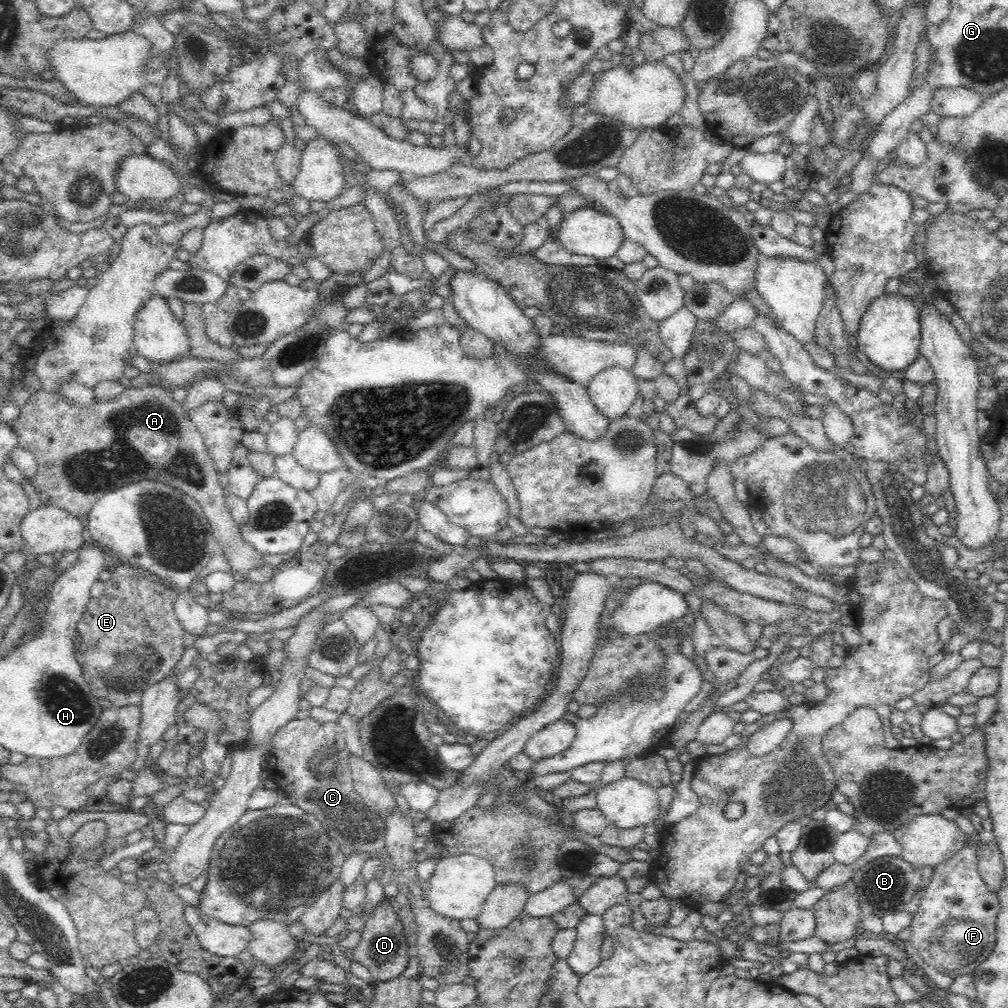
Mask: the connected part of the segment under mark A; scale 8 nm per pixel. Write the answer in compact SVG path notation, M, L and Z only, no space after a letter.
M157 386L128 387L114 400L97 401L92 406L74 406L56 392L41 391L32 394L24 406L20 406L19 417L10 422L18 435L18 447L22 447L34 454L37 462L37 473L32 480L34 489L44 506L51 504L62 508L81 519L92 510L92 506L106 492L124 487L126 484L138 482L142 478L150 478L156 482L163 482L174 487L176 491L184 493L192 501L196 501L204 511L216 536L218 551L224 554L231 570L240 579L253 577L258 568L265 565L264 557L254 550L241 537L238 523L230 516L225 505L224 486L219 479L219 472L208 454L204 439L194 423L188 418L188 411L184 403L178 403L172 392Z

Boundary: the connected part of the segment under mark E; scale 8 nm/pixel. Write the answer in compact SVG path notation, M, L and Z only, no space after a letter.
M129 563L116 567L113 572L110 572L110 574L111 576L109 580L103 581L98 588L99 592L102 593L102 598L97 597L97 591L92 595L91 599L88 601L87 607L85 608L85 613L77 624L77 631L80 633L81 640L80 644L75 646L75 657L78 664L81 666L84 681L88 683L92 690L92 695L96 697L96 699L106 699L116 707L140 705L144 695L144 690L146 690L150 685L154 685L165 680L170 672L172 672L174 666L176 666L176 663L180 658L182 658L184 649L187 648L187 646L184 645L184 635L186 635L186 631L184 631L184 627L180 625L180 621L178 621L178 617L176 617L175 610L173 609L173 602L175 599L174 589L164 586L161 582L154 584L154 582L150 582L150 580L142 578L142 576L138 574L136 567Z

